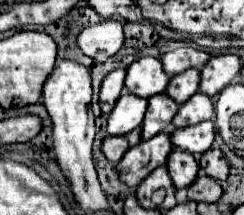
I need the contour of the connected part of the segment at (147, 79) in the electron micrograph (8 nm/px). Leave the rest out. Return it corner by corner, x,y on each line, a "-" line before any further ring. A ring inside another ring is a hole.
140,57
138,61
134,61
128,67
126,73
126,87
130,93
150,99
152,95
164,93
168,83
170,83
170,75
162,69
160,59
156,57

